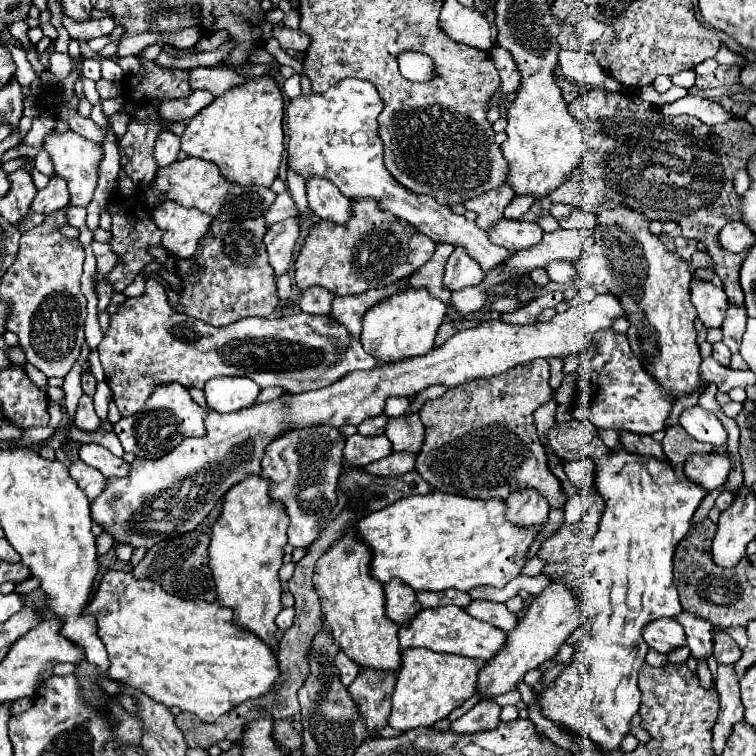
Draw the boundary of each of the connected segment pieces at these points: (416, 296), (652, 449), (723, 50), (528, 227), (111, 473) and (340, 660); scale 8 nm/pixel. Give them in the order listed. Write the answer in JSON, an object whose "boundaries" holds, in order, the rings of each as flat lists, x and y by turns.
{"boundaries":[[[409,287,403,293,381,301,381,305,375,305,363,315,361,345,363,349,367,349,367,353,373,353,377,366,419,357,429,353,431,347,435,347,435,335,445,317,447,307,443,301,431,297,425,289]],[[619,433,621,437,621,445,629,451,629,453,639,453,639,455,649,455,655,457,659,461,665,461,661,443,653,441,651,435,637,435,637,433]],[[725,43,719,47,719,51,717,51,717,55,715,55,715,61,717,61,719,65,737,65,739,69,745,67,745,57,739,55,739,53,729,51]],[[499,219,499,223,495,223,491,229,487,229,489,239,495,245,503,245,507,249,519,251,519,249,527,249,531,245,537,245,543,237,543,231,537,223,533,221,511,221,511,219]],[[97,443,81,445,79,457,83,463,87,463,89,467,95,467,105,477,127,477,129,473,129,465,121,457,115,457,111,451,107,451]],[[339,653,337,659,335,659,335,665,337,665,339,673,341,673,341,683,343,683,345,687,349,687,351,681,355,679,355,675,357,675,357,663,351,661,347,655]]]}

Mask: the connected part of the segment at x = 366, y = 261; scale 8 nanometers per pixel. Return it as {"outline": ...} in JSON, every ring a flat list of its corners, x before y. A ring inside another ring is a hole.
{"outline":[[367,197,351,201,355,203,355,213,347,225,319,221,311,227,295,259,295,283,299,289,321,285,337,297,359,295,367,289,379,289,409,277,435,253,435,241,423,233,413,233,407,221,381,211,377,201]]}

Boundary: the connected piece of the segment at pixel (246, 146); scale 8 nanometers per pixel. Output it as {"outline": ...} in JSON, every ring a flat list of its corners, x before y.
{"outline":[[253,77,245,85,235,87,221,97,217,97,211,105,199,111,191,121,187,121,185,131,181,135,181,151,189,157,199,157,215,163,221,175,237,185,249,187,271,187,271,183,279,175,281,155,283,155,283,95,271,77]]}

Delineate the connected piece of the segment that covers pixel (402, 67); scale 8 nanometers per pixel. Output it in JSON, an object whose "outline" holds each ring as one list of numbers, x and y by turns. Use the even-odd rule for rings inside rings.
{"outline":[[405,51,403,55,397,57,399,71,405,79,409,81,431,81,437,77,437,67,431,57,425,53,415,53,415,51]]}

